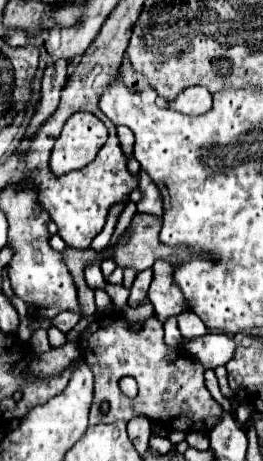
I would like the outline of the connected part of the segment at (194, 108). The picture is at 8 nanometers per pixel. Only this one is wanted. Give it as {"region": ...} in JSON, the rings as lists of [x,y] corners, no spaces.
{"region":[[[192,86],[172,100],[170,108],[184,114],[204,114],[212,108],[212,94],[204,86]]]}

